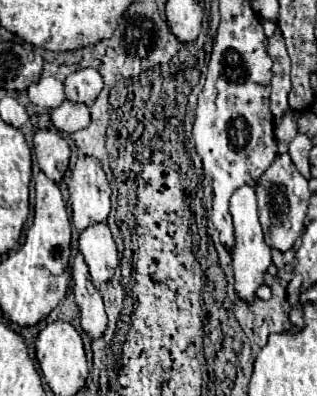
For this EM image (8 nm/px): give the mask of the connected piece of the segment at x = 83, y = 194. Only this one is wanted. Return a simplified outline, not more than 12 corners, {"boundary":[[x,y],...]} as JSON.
{"boundary":[[80,155],[68,181],[78,231],[104,223],[110,185],[96,157]]}

